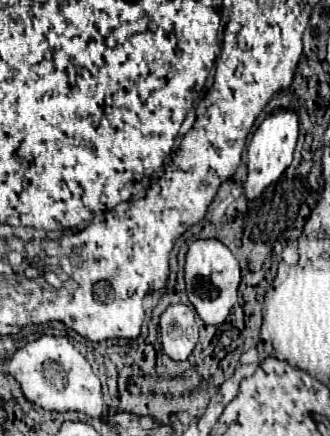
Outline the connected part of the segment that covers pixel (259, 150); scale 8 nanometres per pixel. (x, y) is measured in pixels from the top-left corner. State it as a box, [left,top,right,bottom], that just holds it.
[246,109,298,199]

